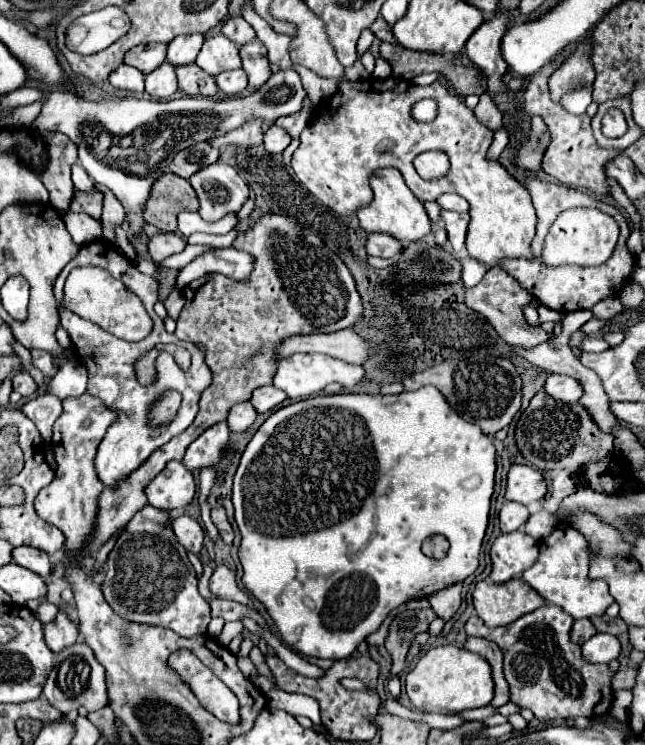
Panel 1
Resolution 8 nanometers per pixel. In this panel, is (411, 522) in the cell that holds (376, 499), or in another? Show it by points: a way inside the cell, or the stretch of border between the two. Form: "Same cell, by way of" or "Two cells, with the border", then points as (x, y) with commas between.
Same cell, by way of (411, 516)

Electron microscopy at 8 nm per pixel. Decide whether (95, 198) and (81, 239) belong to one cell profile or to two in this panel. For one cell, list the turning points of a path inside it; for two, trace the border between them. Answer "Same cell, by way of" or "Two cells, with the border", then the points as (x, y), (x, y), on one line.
Two cells, with the border (70, 209), (74, 213), (86, 213), (86, 215), (90, 215), (90, 217), (93, 217), (94, 219), (101, 220)

